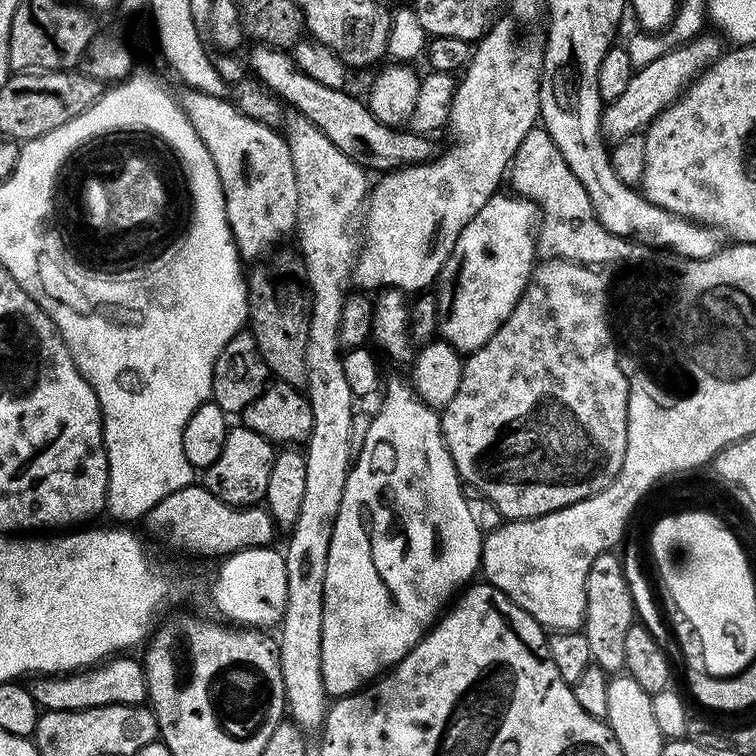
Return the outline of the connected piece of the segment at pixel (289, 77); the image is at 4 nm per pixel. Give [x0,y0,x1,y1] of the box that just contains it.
[248,47,438,174]

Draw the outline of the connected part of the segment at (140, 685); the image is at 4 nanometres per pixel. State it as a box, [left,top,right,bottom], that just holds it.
[31,654,148,712]

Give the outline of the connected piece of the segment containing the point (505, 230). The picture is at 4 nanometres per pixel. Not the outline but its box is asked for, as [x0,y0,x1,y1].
[442,194,538,354]

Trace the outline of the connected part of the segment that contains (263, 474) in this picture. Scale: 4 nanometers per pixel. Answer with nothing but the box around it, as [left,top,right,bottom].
[202,426,275,508]

